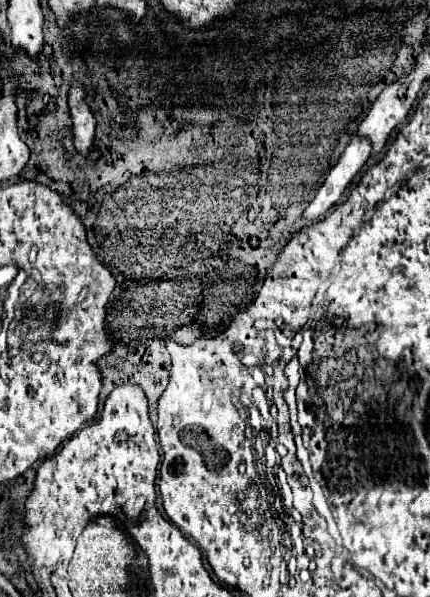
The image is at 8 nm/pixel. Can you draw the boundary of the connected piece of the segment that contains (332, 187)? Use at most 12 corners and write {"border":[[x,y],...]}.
{"border":[[358,136],[328,172],[306,220],[320,220],[342,198],[370,156]]}

